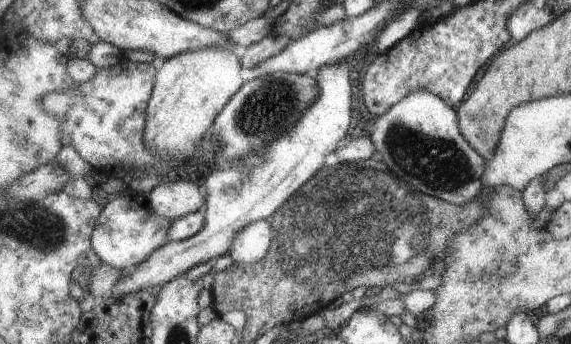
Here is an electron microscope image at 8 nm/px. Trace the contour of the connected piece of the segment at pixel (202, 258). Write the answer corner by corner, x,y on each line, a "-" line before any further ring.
345,60
335,65
325,65
314,74
319,83
319,99
303,113
299,123
281,139
273,139
263,153
231,165
229,169
216,167
203,184
207,205
206,225
197,235
183,241
170,241
159,247
145,263
137,265
119,279
113,286
113,295
125,297
149,287
164,286
192,267
229,255
235,235
249,223
268,220
281,209
303,185
313,179
323,167
325,159
341,147
348,138
353,121
353,83
351,83
352,61

